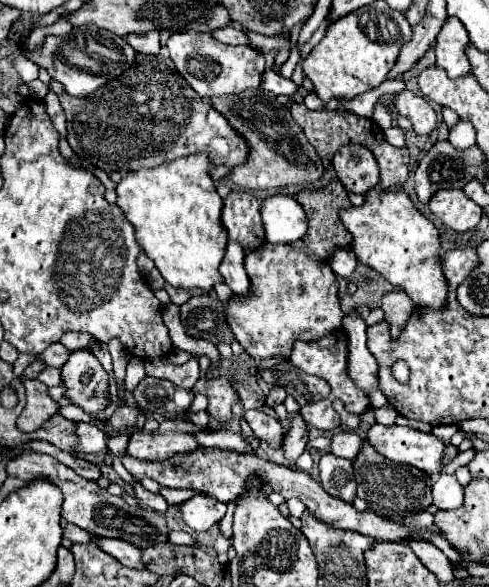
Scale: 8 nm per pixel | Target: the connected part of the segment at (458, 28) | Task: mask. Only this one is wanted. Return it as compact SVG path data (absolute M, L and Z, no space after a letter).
M448 17L442 25L442 31L438 33L436 37L436 65L442 67L448 77L456 79L456 77L462 77L462 75L468 75L470 73L470 63L468 63L468 57L464 55L464 47L470 43L468 39L468 33L466 33L466 27L460 23L460 19L456 17Z

